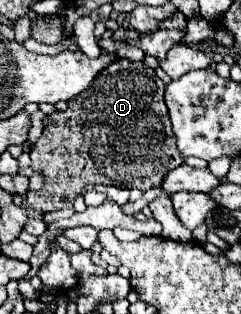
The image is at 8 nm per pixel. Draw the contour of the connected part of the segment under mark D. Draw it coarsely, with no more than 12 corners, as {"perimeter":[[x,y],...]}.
{"perimeter":[[108,64],[30,148],[38,212],[184,162],[152,68]]}

